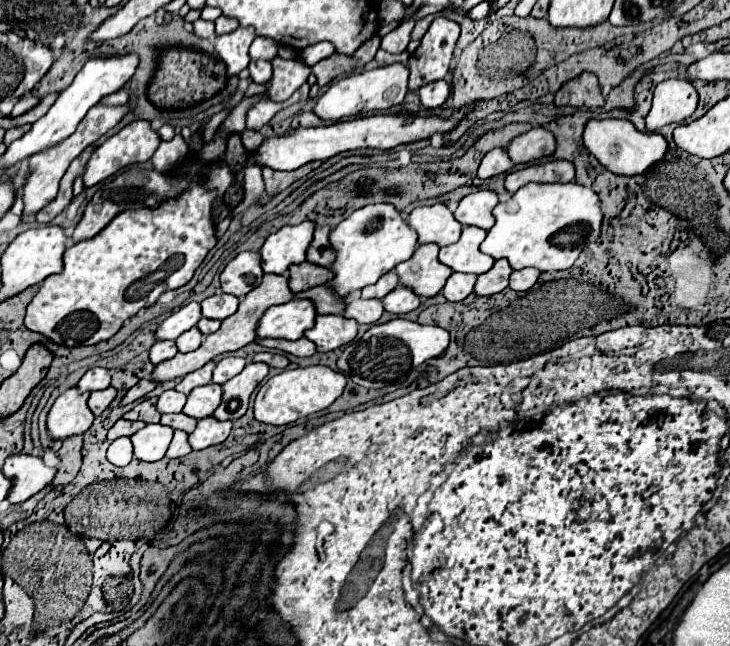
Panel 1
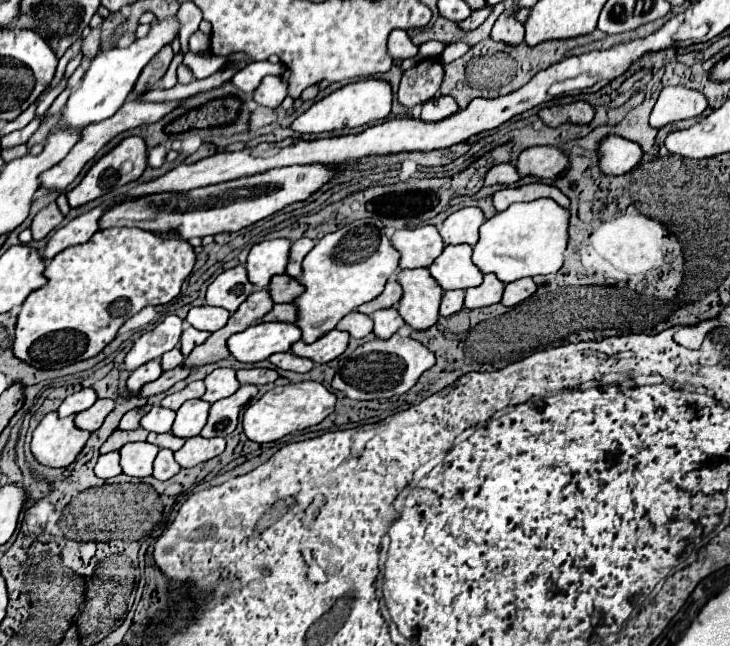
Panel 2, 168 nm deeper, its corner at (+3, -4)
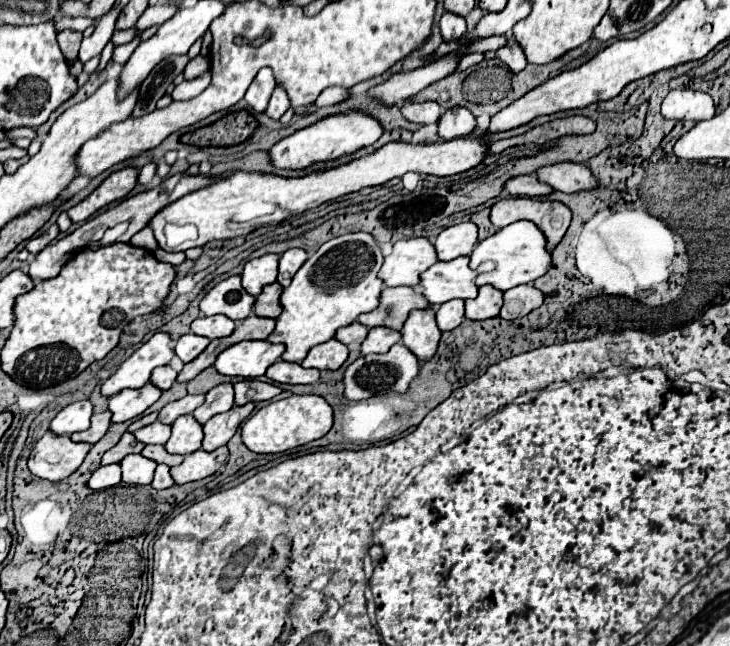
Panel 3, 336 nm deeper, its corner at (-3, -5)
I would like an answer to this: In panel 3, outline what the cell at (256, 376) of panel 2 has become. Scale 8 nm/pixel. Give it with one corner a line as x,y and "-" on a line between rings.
239,380
235,382
235,402
245,404
247,400
261,402
261,400
271,400
277,396
281,388
273,382
263,382
263,380

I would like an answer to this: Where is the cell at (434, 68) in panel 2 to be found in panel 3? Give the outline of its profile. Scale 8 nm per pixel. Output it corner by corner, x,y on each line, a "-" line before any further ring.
403,100
401,114
403,114
403,118
407,118
409,122
415,122
415,124
433,124
433,122
439,120
443,110
433,100
427,100
427,102

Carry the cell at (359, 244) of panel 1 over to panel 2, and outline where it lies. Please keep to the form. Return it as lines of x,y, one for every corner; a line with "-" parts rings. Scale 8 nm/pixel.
361,219
353,221
349,227
325,235
305,255
301,269
303,273
299,283
305,291
295,299
295,325
301,329
301,341
313,343
335,329
341,317
381,295
387,277
397,271
397,251
389,247
389,239
383,235
379,219

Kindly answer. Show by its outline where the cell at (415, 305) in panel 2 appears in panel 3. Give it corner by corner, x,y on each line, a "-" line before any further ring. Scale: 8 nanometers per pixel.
429,304
429,308
411,312
403,324
403,344
411,348
419,360
429,360
435,354
439,340
441,330
435,324
435,306

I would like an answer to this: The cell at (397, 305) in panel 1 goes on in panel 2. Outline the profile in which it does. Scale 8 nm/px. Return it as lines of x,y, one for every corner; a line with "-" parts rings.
391,307
389,311
377,311
373,315
369,315
375,323
373,327
373,333
377,339
389,339
391,335
397,333
399,327
403,327
403,319
397,315
397,311

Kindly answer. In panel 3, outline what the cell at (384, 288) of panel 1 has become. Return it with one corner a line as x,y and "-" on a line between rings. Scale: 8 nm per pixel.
385,286
381,292
379,308
375,308
373,312
361,314
357,320
367,328
389,326
393,330
401,330
411,310
427,308
427,306
429,306
427,298
409,286
399,286
399,288

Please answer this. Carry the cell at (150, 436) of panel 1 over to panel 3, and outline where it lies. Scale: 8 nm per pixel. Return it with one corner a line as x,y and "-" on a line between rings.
131,454
121,460
121,468
123,468
125,484
143,486
143,484
151,484
157,464
155,460
147,460
143,454

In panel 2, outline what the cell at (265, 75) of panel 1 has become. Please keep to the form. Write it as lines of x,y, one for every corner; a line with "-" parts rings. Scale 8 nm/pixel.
267,75
261,81
261,87
257,87
257,91
253,93
253,99
257,105
277,109
283,103
285,95
287,95
285,79
281,75

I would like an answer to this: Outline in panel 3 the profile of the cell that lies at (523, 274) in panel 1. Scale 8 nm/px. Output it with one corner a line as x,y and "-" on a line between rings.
533,284
515,286
503,294
503,308
499,316
505,320
515,320
527,316
541,304
543,304
543,292
537,290

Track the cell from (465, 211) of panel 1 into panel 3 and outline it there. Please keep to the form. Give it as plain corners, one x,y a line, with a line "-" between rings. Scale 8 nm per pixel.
473,222
449,226
435,240
439,260
453,260
457,256
467,256
473,252
475,244
477,244
477,224

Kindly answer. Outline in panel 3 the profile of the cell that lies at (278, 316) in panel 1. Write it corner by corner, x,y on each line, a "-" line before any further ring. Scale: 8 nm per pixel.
245,340
219,354
215,368
227,376
259,378
275,360
281,358
281,354
283,344
271,344
269,340

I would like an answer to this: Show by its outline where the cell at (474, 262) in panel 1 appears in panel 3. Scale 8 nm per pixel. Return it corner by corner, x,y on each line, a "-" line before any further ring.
469,256
433,264
427,272
423,272
421,288
423,296
435,306
453,298
475,298
479,290
475,284
475,272
469,268

